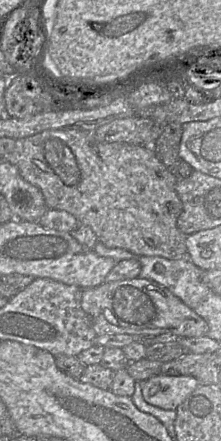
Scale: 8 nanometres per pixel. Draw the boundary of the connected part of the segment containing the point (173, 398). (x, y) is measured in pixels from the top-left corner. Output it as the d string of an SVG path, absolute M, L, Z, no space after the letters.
M158 374L139 382L144 400L165 410L175 410L200 386L192 376L167 376Z

